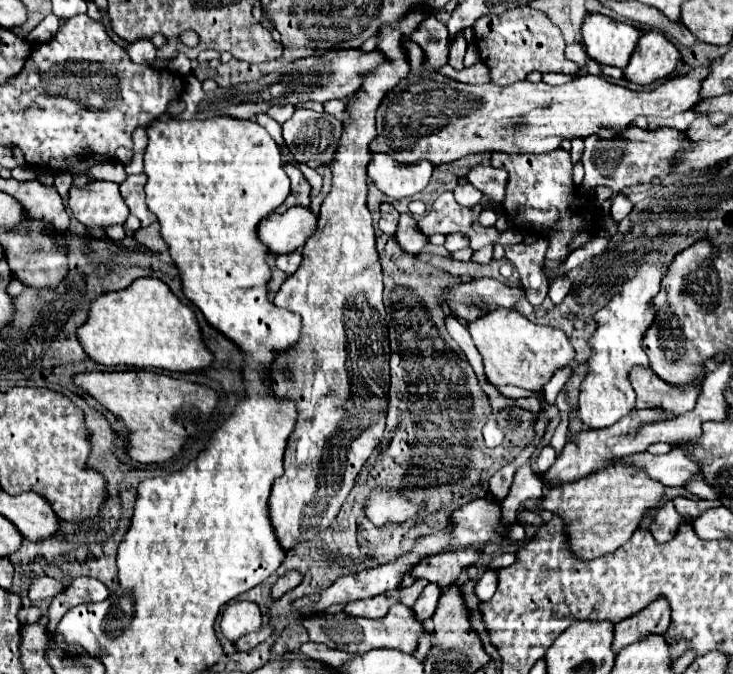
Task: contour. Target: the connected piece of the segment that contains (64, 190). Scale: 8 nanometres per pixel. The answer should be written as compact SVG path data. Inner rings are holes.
M59 171L57 175L55 175L55 187L57 187L57 191L59 191L59 195L67 201L67 197L69 197L69 187L73 185L73 177L71 177L71 173L69 171Z

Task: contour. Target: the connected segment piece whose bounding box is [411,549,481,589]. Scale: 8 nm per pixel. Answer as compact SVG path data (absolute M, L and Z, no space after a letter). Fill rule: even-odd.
M463 549L463 551L447 551L445 555L431 555L427 559L421 559L413 569L411 569L411 577L419 579L425 577L429 583L439 585L441 589L449 587L459 573L469 567L471 563L475 563L481 557L481 551L475 549Z

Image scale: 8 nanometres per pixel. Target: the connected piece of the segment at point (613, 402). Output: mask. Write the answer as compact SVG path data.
M643 263L639 265L633 279L625 281L621 291L609 299L609 303L599 309L593 319L597 323L595 333L589 339L589 349L593 351L587 365L589 371L581 383L579 393L579 417L585 427L599 429L617 423L623 415L635 411L635 391L627 379L629 369L635 365L647 367L649 359L641 341L645 331L655 323L657 311L653 309L653 297L661 289L661 279L667 267L663 263Z

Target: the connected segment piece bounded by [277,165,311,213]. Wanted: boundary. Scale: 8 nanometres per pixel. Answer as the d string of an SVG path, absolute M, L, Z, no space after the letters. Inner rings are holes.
M285 165L285 173L289 175L291 179L291 195L287 197L287 201L277 209L277 213L283 213L285 209L291 209L295 205L301 205L301 207L309 207L309 181L305 179L305 175L293 167L293 165Z

